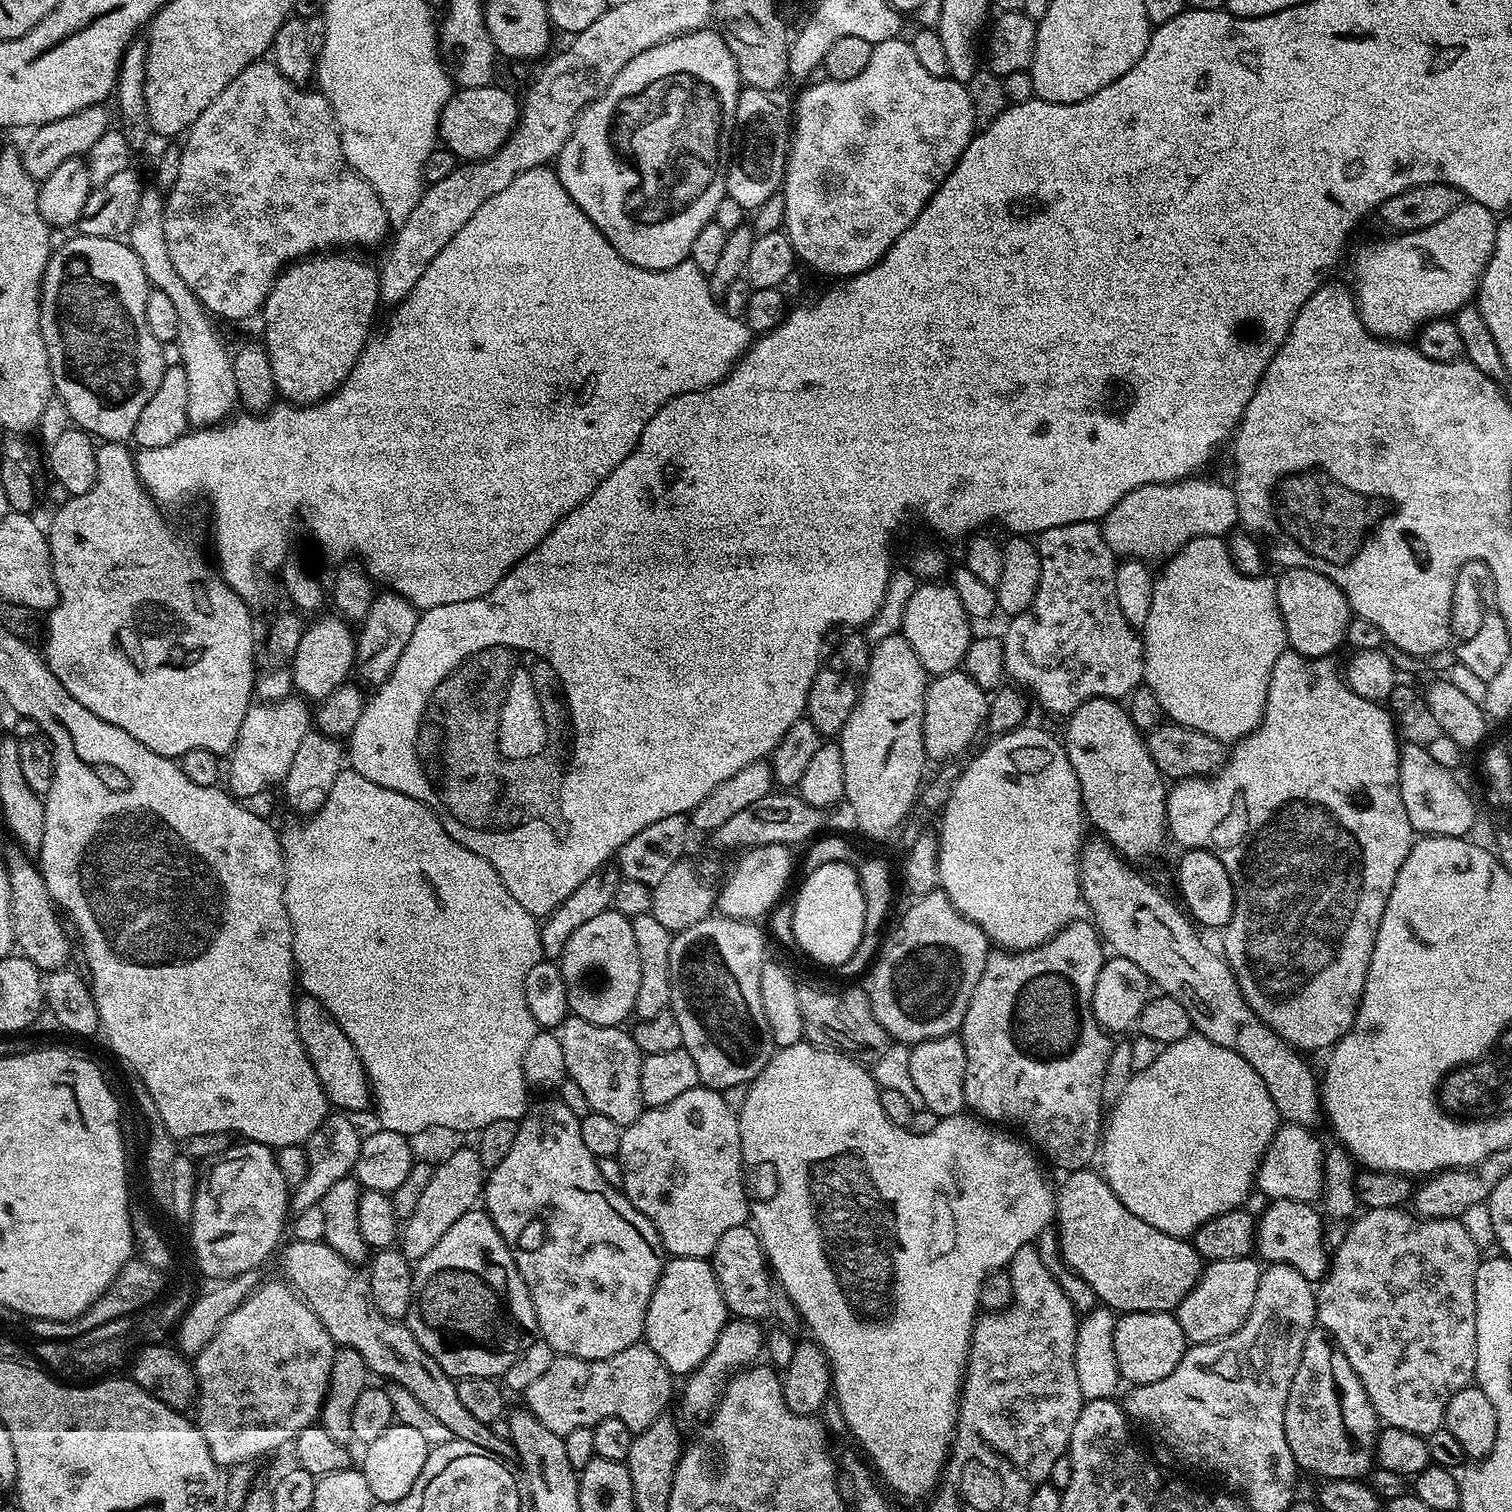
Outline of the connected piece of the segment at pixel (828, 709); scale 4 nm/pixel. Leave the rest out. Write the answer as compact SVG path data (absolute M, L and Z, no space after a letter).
M848 634L848 637L837 646L836 653L829 660L827 657L816 671L816 677L808 695L806 719L814 726L814 730L820 732L821 737L839 737L846 718L856 705L856 699L860 697L858 681L868 669L869 655L869 641L863 635Z

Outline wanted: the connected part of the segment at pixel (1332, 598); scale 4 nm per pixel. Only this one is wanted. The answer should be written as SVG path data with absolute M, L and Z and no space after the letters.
M1286 568L1275 577L1278 610L1282 614L1284 629L1288 635L1291 651L1303 656L1333 655L1339 644L1345 643L1348 624L1354 613L1346 594L1328 576L1305 568Z

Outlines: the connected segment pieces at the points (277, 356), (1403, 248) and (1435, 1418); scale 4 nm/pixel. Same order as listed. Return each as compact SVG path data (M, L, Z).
M313 254L289 264L277 276L276 285L264 303L262 343L268 350L276 390L285 401L297 406L319 404L328 399L360 360L373 331L372 319L376 316L376 307L382 304L380 273L375 263L367 264L352 255L356 254Z
M1462 202L1446 218L1417 232L1389 235L1389 240L1362 247L1352 260L1356 306L1366 330L1382 340L1404 342L1428 320L1451 317L1480 290L1480 279L1492 257L1497 217L1486 206Z
M1403 1207L1370 1208L1361 1211L1347 1225L1347 1229L1345 1241L1331 1253L1328 1272L1316 1288L1316 1319L1319 1327L1335 1340L1342 1354L1346 1354L1346 1362L1354 1366L1354 1374L1358 1374L1358 1382L1362 1382L1362 1390L1366 1390L1374 1406L1377 1421L1383 1422L1387 1427L1410 1430L1410 1434L1427 1438L1430 1434L1434 1434L1434 1430L1444 1427L1444 1415L1450 1398L1454 1398L1458 1390L1469 1387L1476 1375L1474 1278L1482 1259L1481 1249L1476 1246L1474 1239L1470 1238L1460 1218L1428 1220L1425 1216L1415 1215Z

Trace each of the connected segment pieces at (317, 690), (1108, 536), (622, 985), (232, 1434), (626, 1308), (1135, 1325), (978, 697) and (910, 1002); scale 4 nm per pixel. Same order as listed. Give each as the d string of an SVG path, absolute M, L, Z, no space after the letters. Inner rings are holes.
M321 615L312 622L314 624L309 623L305 627L298 650L290 661L293 689L312 702L325 700L334 694L334 690L338 690L338 686L342 686L353 675L356 663L356 632L342 616L328 615Z
M1189 478L1174 484L1138 486L1122 498L1102 521L1104 541L1120 558L1167 561L1179 548L1199 536L1227 537L1238 524L1235 487L1216 480Z
M609 910L598 914L598 918L590 918L566 942L566 950L558 960L562 974L566 978L566 998L569 1013L578 1018L586 1018L586 1022L594 1022L598 1026L611 1028L623 1025L627 1016L633 1015L638 998L638 978L640 963L638 962L638 946L634 946L634 930L629 917L621 912Z
M261 1283L256 1291L245 1298L242 1306L238 1306L238 1310L234 1310L234 1314L230 1314L230 1318L226 1318L222 1322L218 1334L214 1334L214 1338L210 1338L210 1342L194 1357L196 1387L198 1389L198 1395L194 1401L194 1413L196 1412L194 1420L202 1430L202 1438L206 1438L206 1446L210 1446L210 1454L214 1458L214 1462L224 1470L247 1465L252 1462L248 1460L254 1459L255 1456L264 1456L267 1452L272 1452L275 1448L282 1447L283 1444L291 1445L302 1430L306 1430L311 1424L319 1421L320 1411L324 1405L326 1390L330 1382L330 1366L332 1365L336 1348L326 1330L326 1326L322 1326L322 1322L308 1309L308 1305L292 1291L287 1283L279 1283Z
M552 1098L535 1108L536 1105L525 1112L524 1119L519 1121L518 1135L514 1138L514 1146L510 1146L510 1154L506 1154L506 1158L502 1158L502 1162L498 1162L498 1166L494 1166L487 1173L482 1204L494 1222L498 1234L502 1234L506 1246L512 1251L512 1257L518 1266L518 1274L522 1274L522 1282L526 1282L530 1302L534 1302L536 1331L539 1339L545 1340L553 1352L562 1356L587 1360L610 1358L610 1354L618 1354L618 1350L626 1350L626 1346L641 1343L646 1310L650 1306L650 1298L654 1294L656 1283L666 1263L664 1244L660 1240L658 1230L654 1230L650 1218L646 1218L646 1214L636 1209L621 1189L610 1186L610 1182L602 1178L596 1165L596 1157L590 1154L590 1150L586 1150L586 1142L582 1142L580 1117L574 1114L574 1110L570 1110L570 1106L566 1106L559 1098Z
M1126 1312L1116 1321L1114 1358L1118 1358L1121 1381L1129 1385L1162 1382L1166 1374L1182 1362L1190 1345L1182 1334L1182 1326L1170 1312Z
M963 670L947 672L935 677L926 690L924 703L924 754L929 761L952 762L976 740L976 735L985 727L989 693L974 682Z
M942 890L927 892L911 902L913 904L905 910L892 936L892 945L888 949L885 947L879 959L871 965L872 977L866 983L866 991L874 1018L878 1018L889 1037L901 1044L915 1046L930 1038L959 1033L974 994L974 986L978 986L978 978L982 978L982 970L986 970L990 941L973 920L968 920L955 908Z

